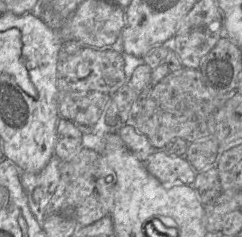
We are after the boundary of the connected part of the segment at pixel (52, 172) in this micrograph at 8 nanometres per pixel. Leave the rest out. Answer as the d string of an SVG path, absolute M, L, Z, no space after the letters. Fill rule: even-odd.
M54 155L37 173L21 172L20 180L27 195L29 208L36 219L43 221L46 207L60 181L60 159Z

